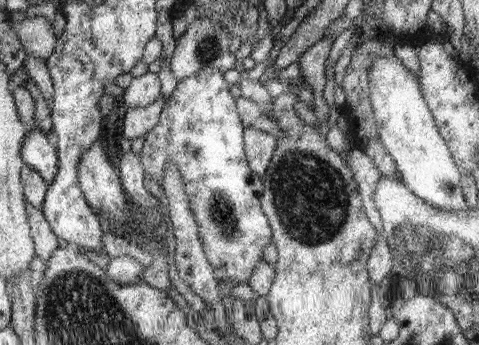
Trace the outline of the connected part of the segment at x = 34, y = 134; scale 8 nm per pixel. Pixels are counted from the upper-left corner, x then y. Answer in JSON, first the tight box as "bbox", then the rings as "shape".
{"bbox":[22,129,58,185],"shape":[[[39,129],[32,130],[26,135],[22,159],[25,165],[35,169],[48,185],[58,176],[58,149],[49,143],[45,132]]]}

